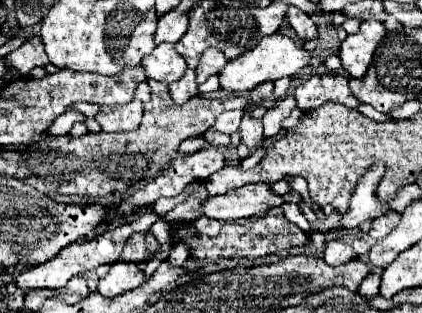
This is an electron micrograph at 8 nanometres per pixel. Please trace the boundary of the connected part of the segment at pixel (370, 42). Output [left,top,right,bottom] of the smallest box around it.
[340,19,386,79]

